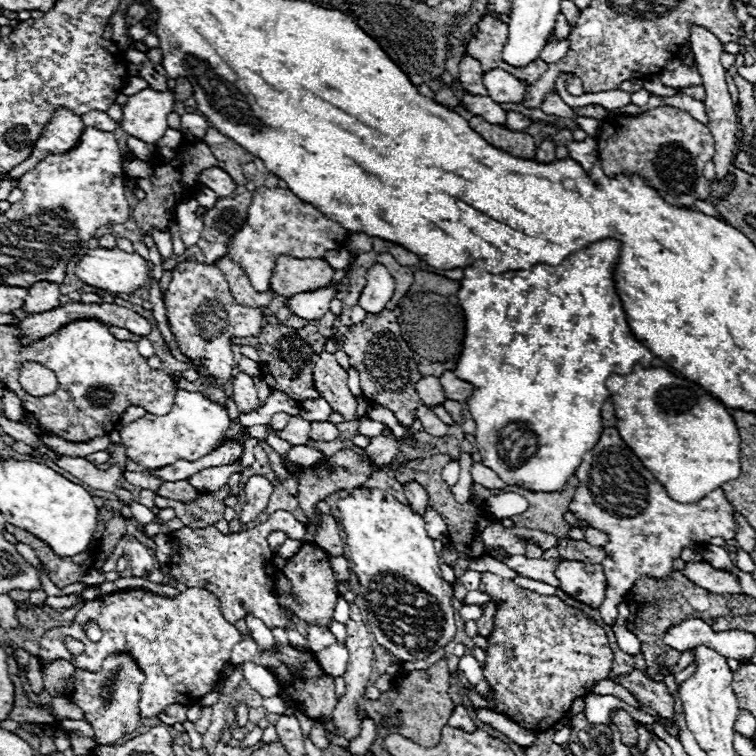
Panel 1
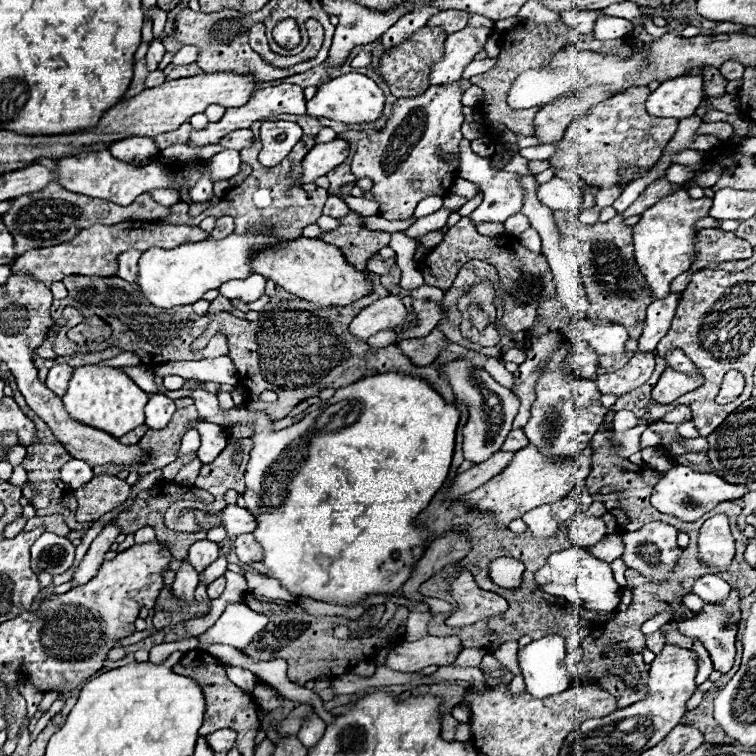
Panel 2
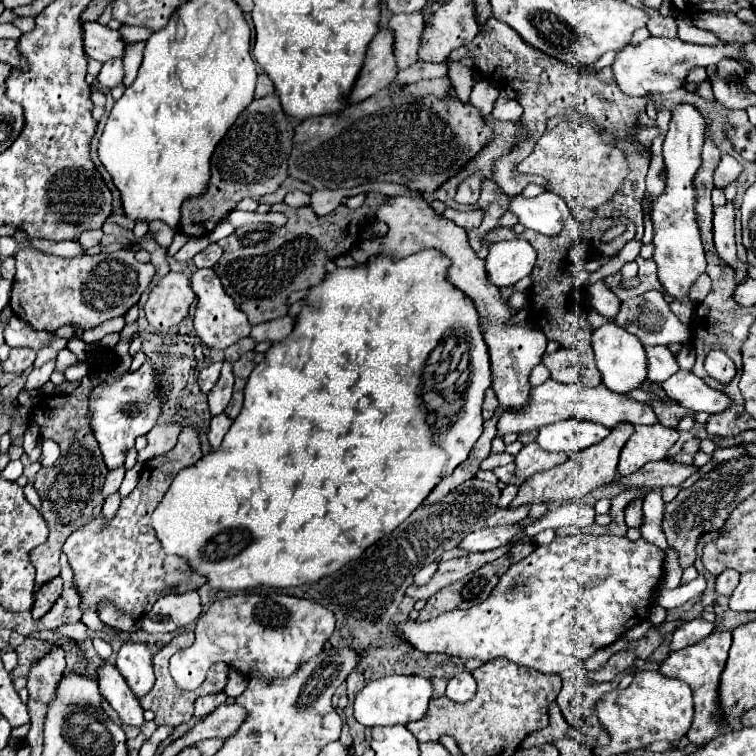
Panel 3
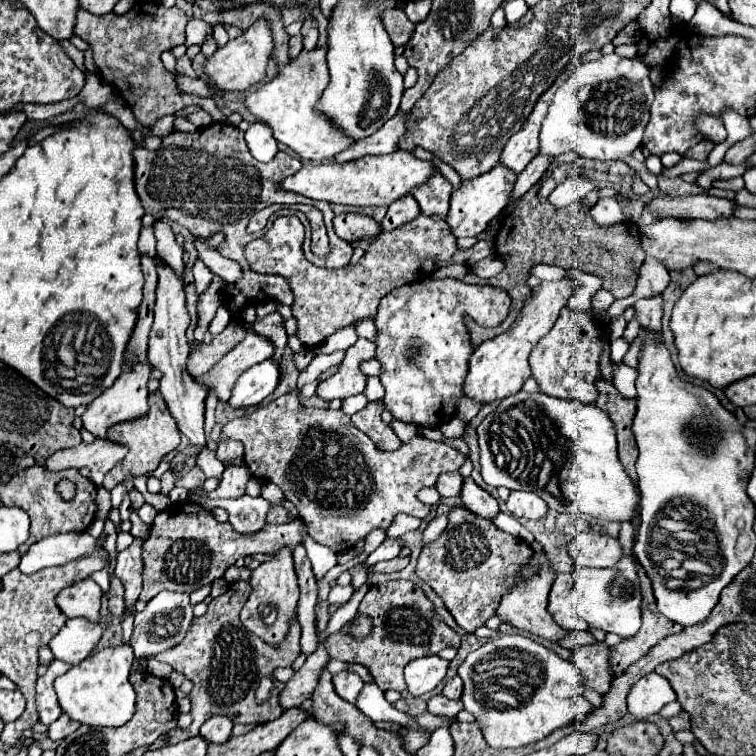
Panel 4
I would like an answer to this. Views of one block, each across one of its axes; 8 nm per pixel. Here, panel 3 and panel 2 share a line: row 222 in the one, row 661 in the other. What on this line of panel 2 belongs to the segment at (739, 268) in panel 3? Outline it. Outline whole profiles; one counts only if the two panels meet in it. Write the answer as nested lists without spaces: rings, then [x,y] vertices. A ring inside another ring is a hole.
[[[732,590],[730,596],[724,600],[724,604],[714,606],[706,604],[702,614],[696,614],[690,620],[678,622],[678,632],[686,636],[700,638],[704,648],[710,652],[714,660],[714,670],[726,674],[734,664],[734,642],[736,642],[736,630],[740,620],[740,608],[738,608],[738,592]]]

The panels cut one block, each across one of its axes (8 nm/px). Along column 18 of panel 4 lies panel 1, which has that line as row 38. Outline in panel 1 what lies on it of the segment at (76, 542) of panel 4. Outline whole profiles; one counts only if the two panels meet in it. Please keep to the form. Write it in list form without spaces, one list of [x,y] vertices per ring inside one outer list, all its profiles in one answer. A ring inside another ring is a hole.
[[[564,38],[564,40],[554,40],[554,42],[548,42],[546,48],[542,50],[540,58],[546,62],[546,64],[552,64],[556,60],[560,60],[562,56],[566,56],[570,48],[570,38]]]

